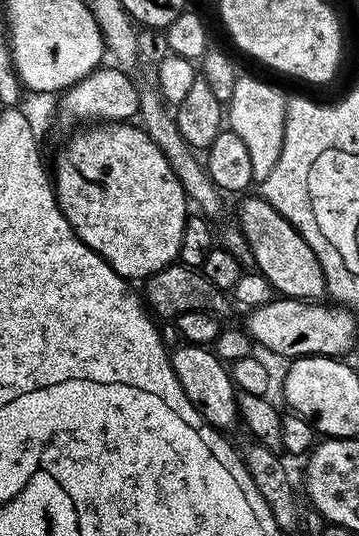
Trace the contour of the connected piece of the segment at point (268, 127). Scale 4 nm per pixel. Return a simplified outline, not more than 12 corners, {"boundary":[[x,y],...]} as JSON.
{"boundary":[[242,77],[228,127],[255,176],[270,175],[286,140],[287,96]]}

